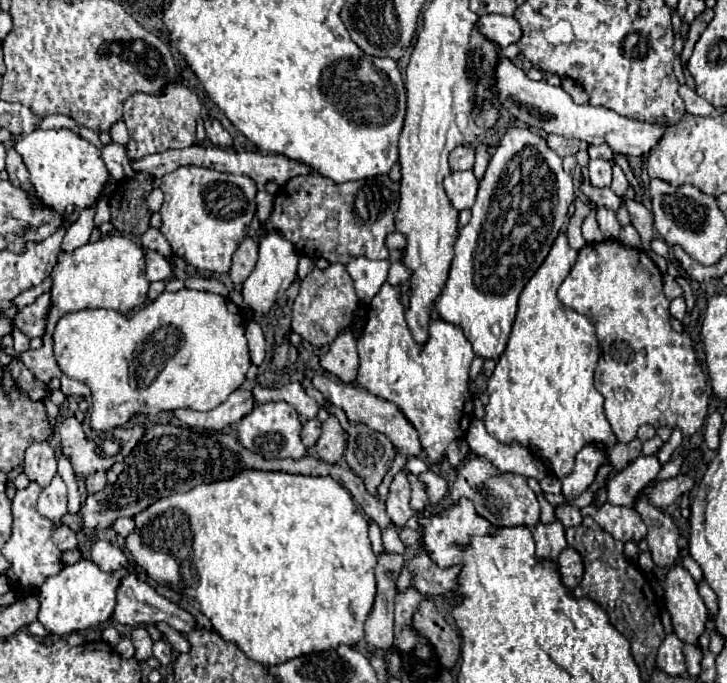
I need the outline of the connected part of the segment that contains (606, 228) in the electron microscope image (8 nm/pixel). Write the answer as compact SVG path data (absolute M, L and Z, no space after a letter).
M597 208L597 222L599 222L599 228L601 228L605 238L617 238L619 236L621 226L619 226L619 220L617 220L613 210Z

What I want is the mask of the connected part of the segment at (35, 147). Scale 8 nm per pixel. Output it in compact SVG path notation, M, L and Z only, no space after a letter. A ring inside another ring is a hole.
M35 130L15 140L15 150L31 174L37 196L43 204L59 212L67 224L75 224L79 214L97 202L107 184L109 172L99 156L99 148L71 130ZM67 206L75 206L73 212L67 212Z

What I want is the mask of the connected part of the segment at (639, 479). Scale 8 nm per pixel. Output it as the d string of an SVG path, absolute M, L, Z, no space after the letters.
M639 456L623 472L619 472L615 478L609 480L607 502L615 506L633 506L641 490L655 480L659 470L661 464L655 456Z

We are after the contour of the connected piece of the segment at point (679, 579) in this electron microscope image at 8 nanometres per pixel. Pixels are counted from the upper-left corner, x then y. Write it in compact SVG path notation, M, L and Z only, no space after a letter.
M673 566L667 572L665 602L673 626L705 626L709 620L709 610L697 592L695 580L681 566Z

